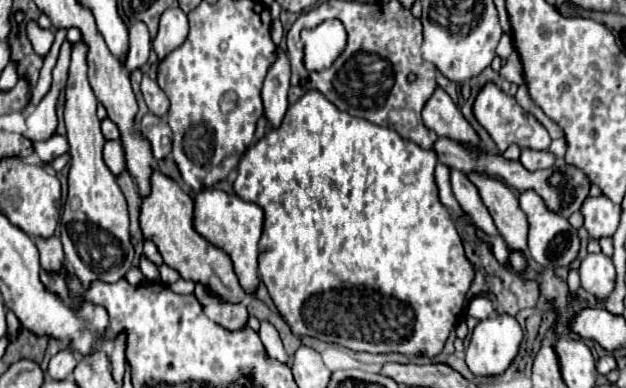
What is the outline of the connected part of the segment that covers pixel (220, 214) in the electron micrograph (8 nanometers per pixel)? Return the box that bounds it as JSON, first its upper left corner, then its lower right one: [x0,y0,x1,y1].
[195,191,265,295]

